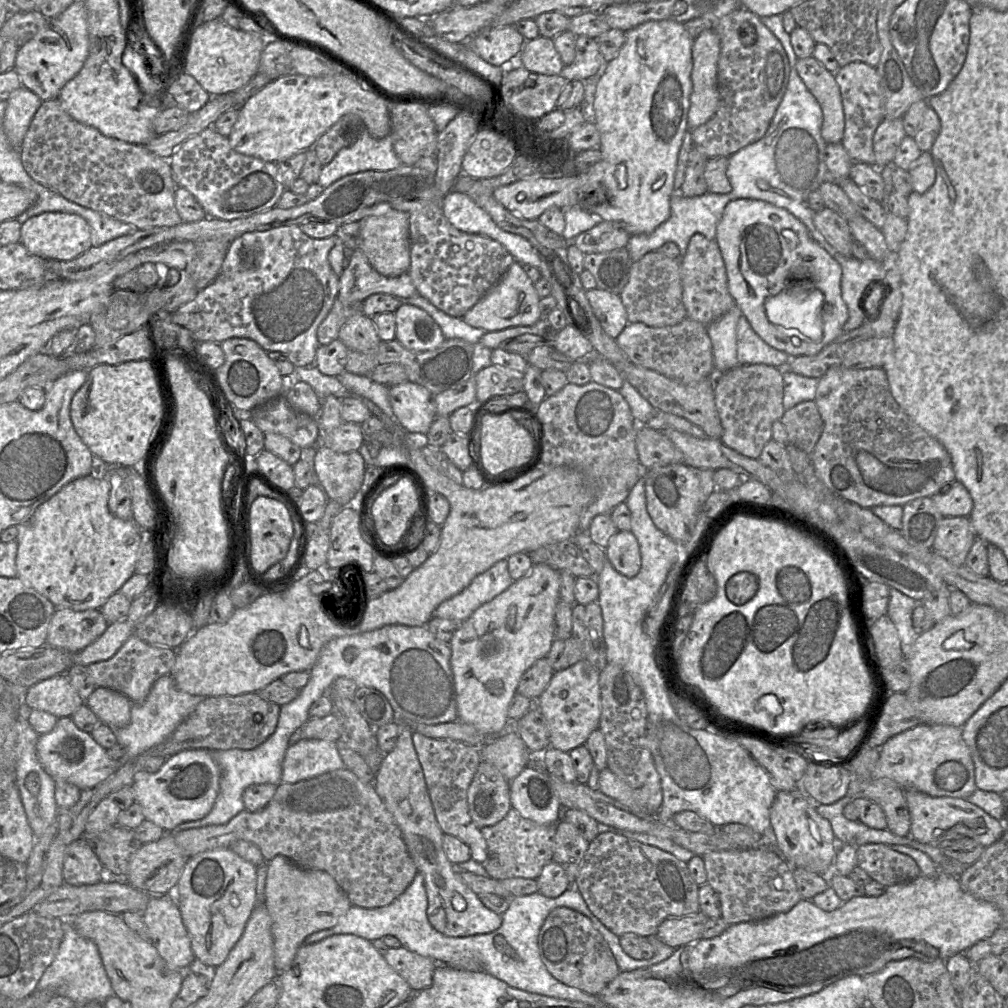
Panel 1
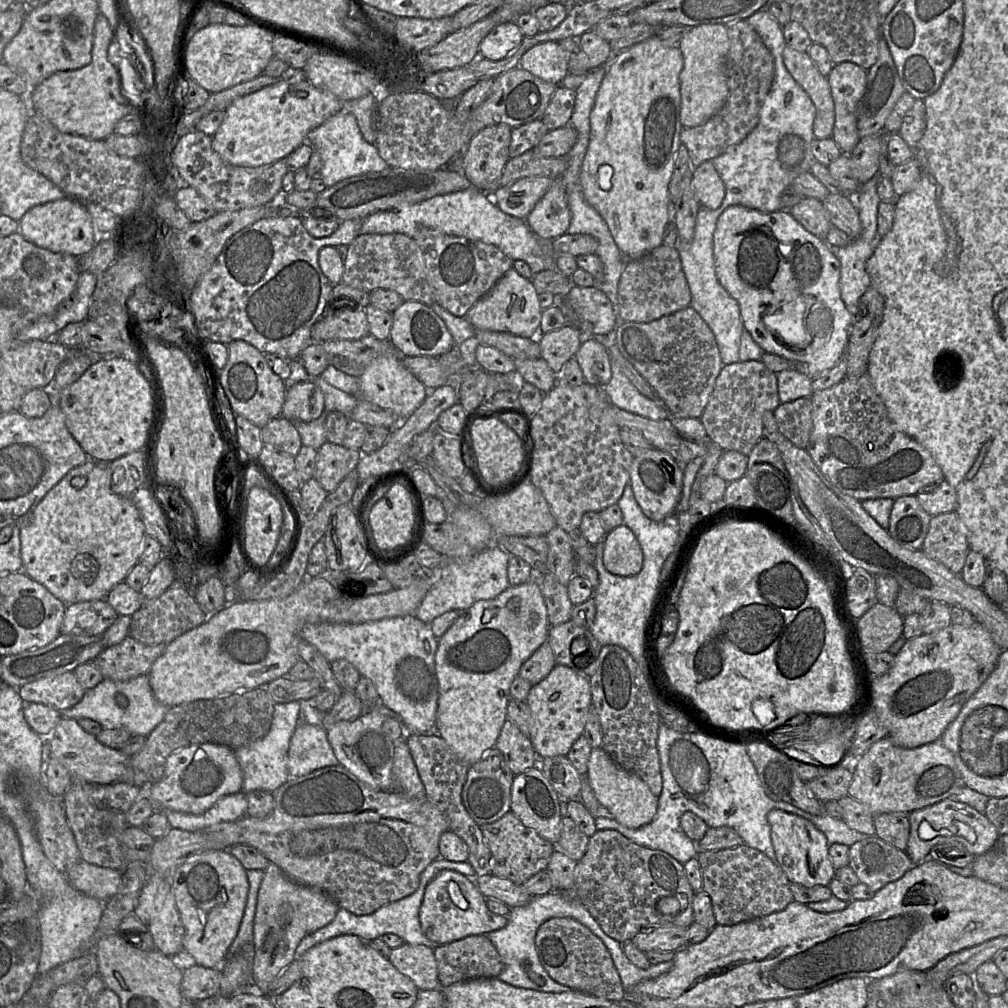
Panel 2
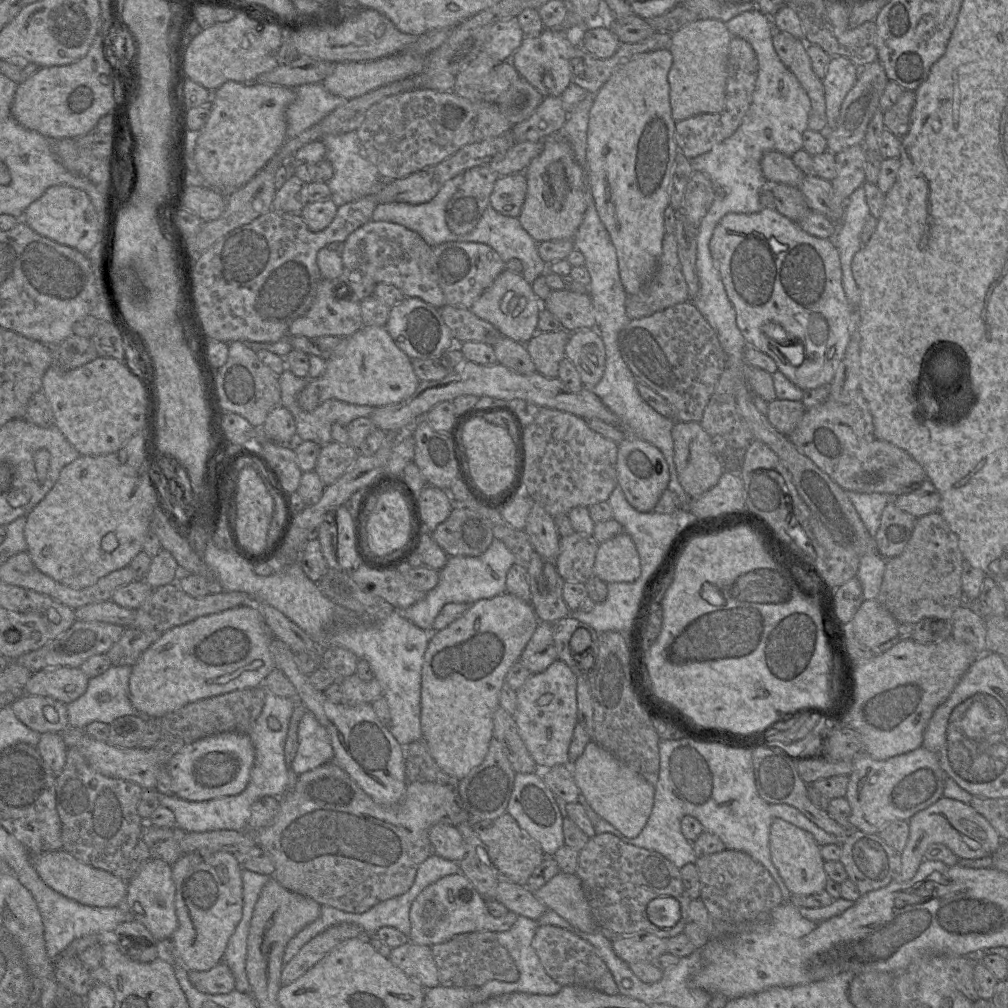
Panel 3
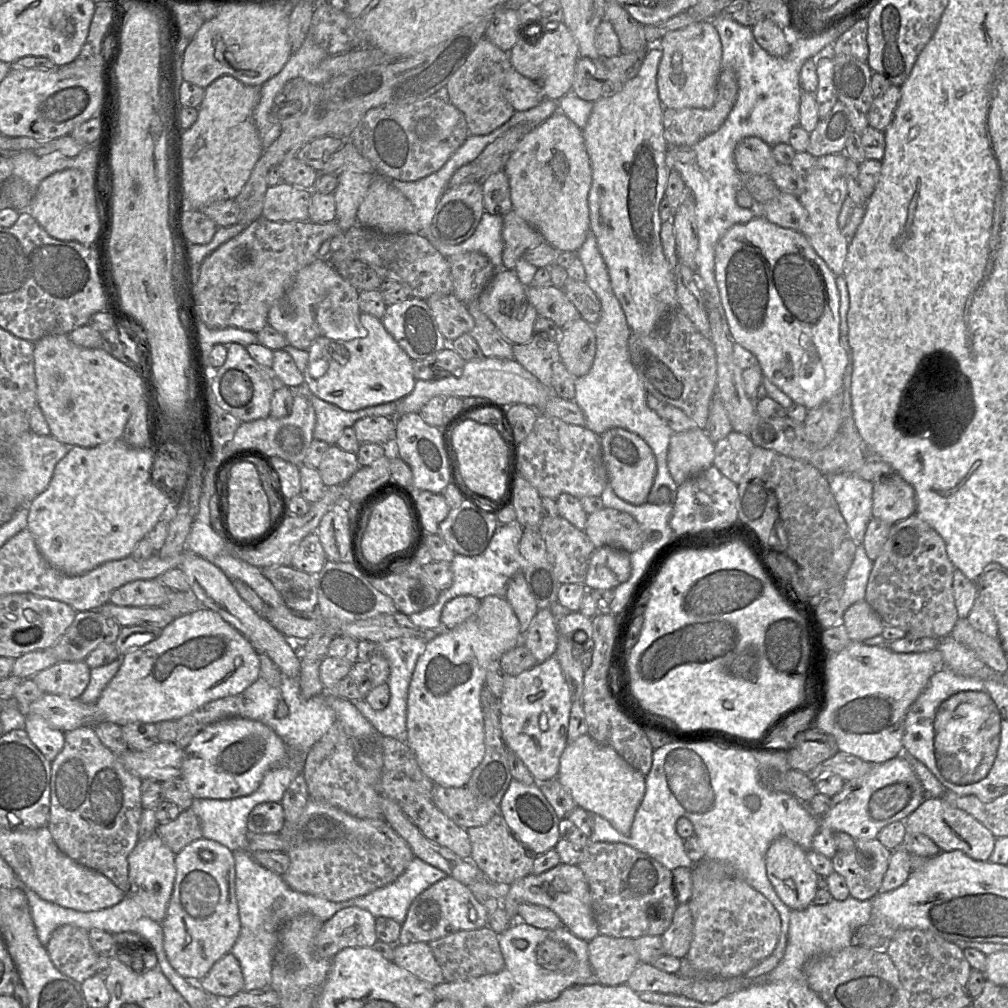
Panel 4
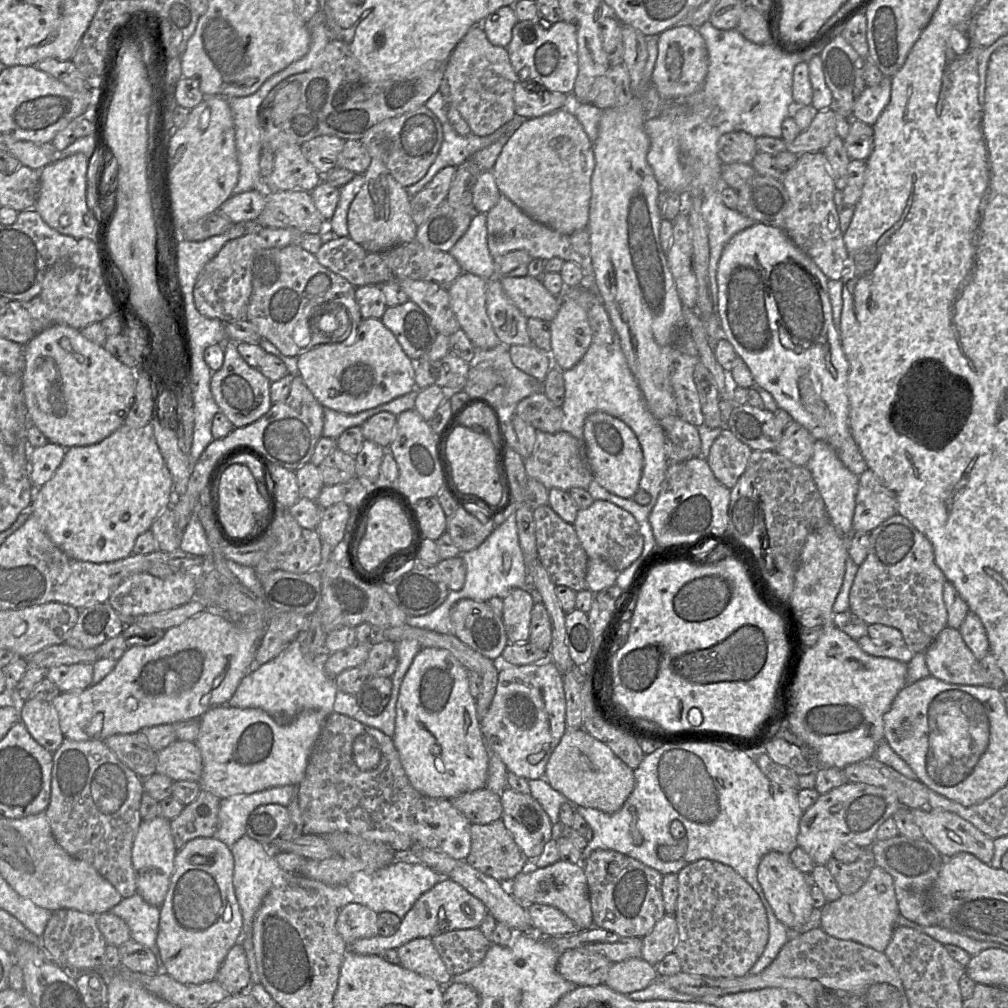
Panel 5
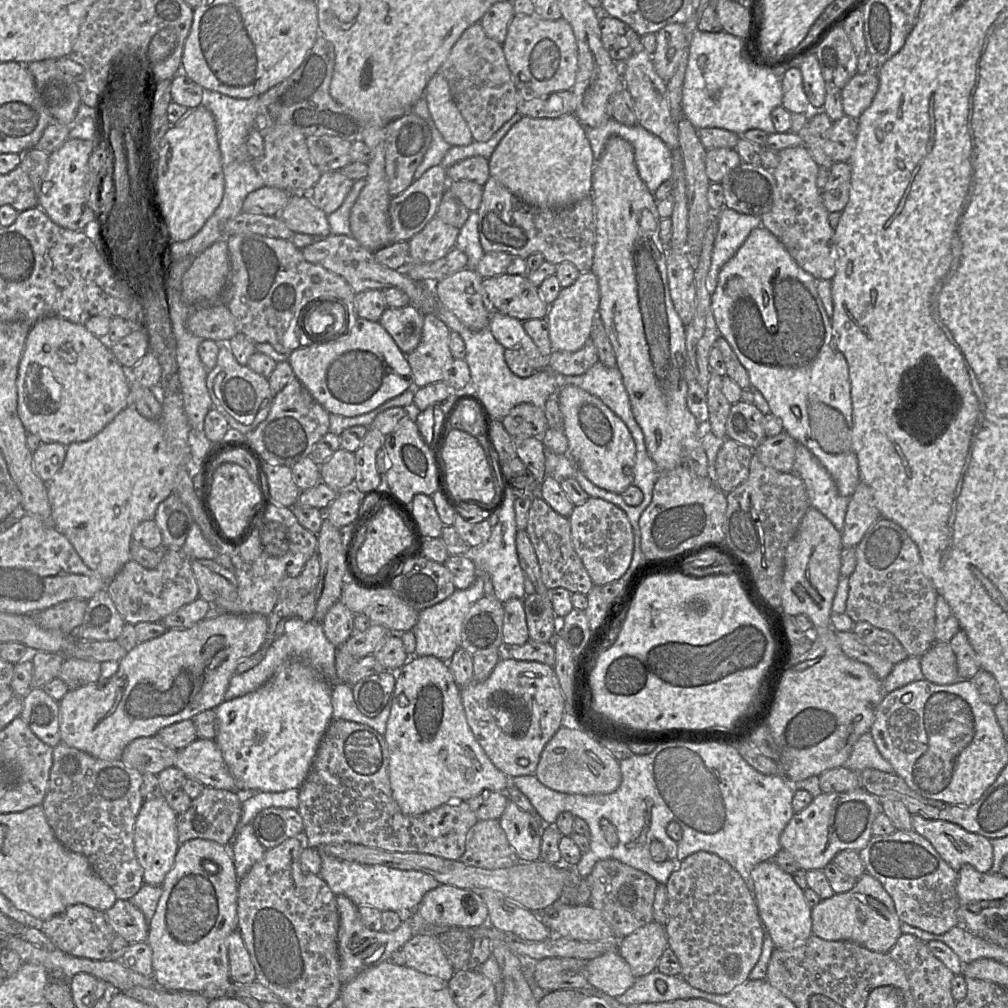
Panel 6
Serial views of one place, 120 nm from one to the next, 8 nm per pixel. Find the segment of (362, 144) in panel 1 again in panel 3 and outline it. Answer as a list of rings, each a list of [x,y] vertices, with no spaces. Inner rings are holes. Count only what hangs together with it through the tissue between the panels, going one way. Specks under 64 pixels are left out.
[[[322,83],[303,84],[293,89],[295,99],[286,110],[287,138],[299,135],[347,101],[330,93]],[[356,131],[328,135],[322,141],[326,147],[325,159],[332,164],[334,170],[334,175],[327,185],[331,190],[331,199],[338,207],[378,190],[379,172],[376,166],[368,160]]]

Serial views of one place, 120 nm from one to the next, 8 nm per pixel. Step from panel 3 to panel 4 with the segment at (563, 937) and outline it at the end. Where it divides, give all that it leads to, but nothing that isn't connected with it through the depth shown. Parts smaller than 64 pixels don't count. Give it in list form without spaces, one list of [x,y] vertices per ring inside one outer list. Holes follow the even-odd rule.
[[[547,939],[536,950],[537,962],[555,973],[568,974],[577,966],[577,956],[566,944]]]

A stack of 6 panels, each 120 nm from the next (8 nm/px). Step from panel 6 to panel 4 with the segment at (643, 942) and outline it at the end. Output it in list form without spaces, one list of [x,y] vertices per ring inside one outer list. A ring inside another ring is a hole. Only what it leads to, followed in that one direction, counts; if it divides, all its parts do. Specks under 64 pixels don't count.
[[[687,903],[679,904],[669,928],[661,935],[664,955],[686,957],[693,939],[693,918]]]

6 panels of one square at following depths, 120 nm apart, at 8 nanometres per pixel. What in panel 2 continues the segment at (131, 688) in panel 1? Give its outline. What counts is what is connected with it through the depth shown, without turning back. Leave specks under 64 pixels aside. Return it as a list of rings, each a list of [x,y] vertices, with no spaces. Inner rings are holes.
[[[128,635],[120,643],[106,647],[93,661],[104,679],[128,681],[147,675],[166,645],[145,645]]]

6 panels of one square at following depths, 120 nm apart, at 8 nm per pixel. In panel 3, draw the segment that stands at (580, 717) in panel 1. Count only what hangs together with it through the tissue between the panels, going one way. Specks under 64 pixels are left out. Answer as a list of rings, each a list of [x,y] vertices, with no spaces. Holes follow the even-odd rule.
[[[557,659],[545,671],[532,674],[516,691],[517,709],[512,715],[519,735],[539,770],[570,765],[569,747],[578,721],[577,674]]]

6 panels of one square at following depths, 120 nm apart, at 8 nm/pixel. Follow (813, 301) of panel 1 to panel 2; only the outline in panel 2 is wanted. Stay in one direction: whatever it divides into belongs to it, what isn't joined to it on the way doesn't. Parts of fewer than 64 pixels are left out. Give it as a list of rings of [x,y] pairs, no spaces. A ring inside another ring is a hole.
[[[795,296],[779,303],[773,313],[763,317],[763,322],[785,344],[805,348],[811,342],[811,335],[804,324],[806,306],[797,299]]]

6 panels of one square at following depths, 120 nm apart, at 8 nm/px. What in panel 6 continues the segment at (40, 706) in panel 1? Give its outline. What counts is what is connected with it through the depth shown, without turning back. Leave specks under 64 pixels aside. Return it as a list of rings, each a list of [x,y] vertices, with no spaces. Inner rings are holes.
[[[65,657],[58,678],[70,689],[76,689],[97,682],[100,679],[100,662]]]

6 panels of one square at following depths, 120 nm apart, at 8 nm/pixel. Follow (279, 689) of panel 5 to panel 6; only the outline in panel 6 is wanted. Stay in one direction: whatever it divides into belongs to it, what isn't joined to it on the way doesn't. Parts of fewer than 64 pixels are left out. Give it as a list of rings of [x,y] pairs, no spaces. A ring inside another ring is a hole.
[[[289,620],[285,623],[284,632],[268,647],[263,660],[255,667],[241,674],[234,674],[224,694],[224,700],[232,700],[253,692],[264,685],[282,667],[292,659],[301,659],[310,664],[332,686],[338,682],[335,667],[336,647],[325,636],[322,624],[311,621]]]

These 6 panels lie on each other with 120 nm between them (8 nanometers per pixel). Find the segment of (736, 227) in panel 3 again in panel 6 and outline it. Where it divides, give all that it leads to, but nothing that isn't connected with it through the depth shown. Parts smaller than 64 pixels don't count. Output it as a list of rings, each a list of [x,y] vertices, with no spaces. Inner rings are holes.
[[[763,226],[753,229],[735,255],[726,262],[718,274],[718,282],[714,293],[711,295],[711,308],[717,328],[730,345],[742,366],[746,369],[750,384],[758,389],[766,399],[770,413],[782,421],[783,431],[794,438],[798,444],[808,448],[818,461],[826,468],[834,480],[839,493],[842,496],[851,497],[860,481],[858,460],[851,450],[851,431],[853,427],[851,385],[848,372],[848,364],[844,355],[836,349],[835,337],[831,320],[828,318],[823,303],[817,292],[817,281],[811,274],[800,268],[790,256],[779,240]],[[848,432],[850,447],[841,452],[830,452],[823,448],[821,443],[827,443],[827,439],[841,439]]]

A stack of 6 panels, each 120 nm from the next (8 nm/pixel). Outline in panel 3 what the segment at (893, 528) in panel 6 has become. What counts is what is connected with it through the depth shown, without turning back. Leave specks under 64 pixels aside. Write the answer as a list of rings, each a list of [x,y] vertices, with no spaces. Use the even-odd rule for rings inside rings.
[[[939,511],[916,520],[911,538],[902,553],[886,561],[883,580],[877,599],[899,624],[916,624],[924,618],[950,621],[954,611],[964,603],[961,574],[964,558],[959,549],[958,537]]]

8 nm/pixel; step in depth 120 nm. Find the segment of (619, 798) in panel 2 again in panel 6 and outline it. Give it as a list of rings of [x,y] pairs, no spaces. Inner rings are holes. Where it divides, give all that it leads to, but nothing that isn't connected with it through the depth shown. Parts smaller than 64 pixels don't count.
[[[561,726],[541,753],[535,776],[546,787],[569,794],[610,794],[622,781],[619,761],[583,728]]]

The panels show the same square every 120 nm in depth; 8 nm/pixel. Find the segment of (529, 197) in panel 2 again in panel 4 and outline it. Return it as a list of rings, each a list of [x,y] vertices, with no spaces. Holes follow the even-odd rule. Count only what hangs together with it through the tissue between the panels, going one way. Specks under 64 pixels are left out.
[[[504,171],[491,174],[482,183],[484,211],[492,215],[504,216],[513,210],[510,187]]]

